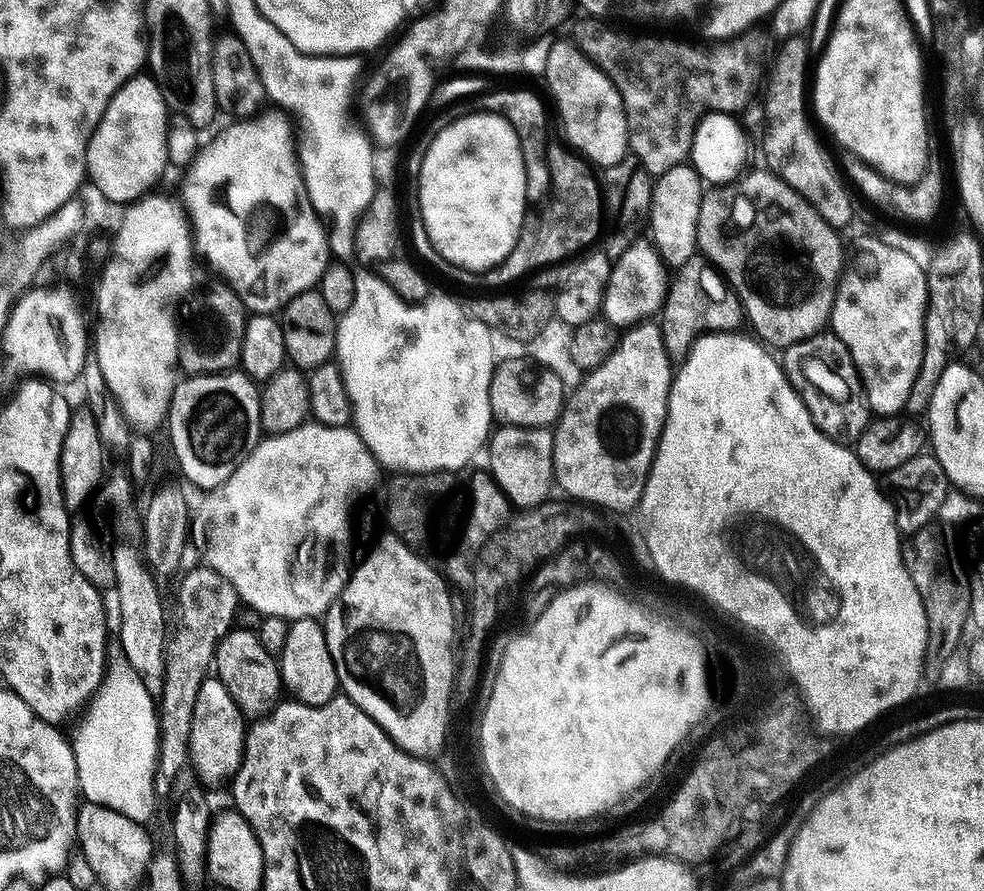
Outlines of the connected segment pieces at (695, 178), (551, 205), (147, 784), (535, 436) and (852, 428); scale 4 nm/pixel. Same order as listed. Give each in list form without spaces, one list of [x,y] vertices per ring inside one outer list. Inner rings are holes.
[[[687,163],[674,166],[666,170],[666,174],[655,177],[652,185],[652,208],[648,211],[647,227],[652,228],[651,243],[656,249],[657,255],[669,269],[679,270],[686,261],[697,255],[696,235],[698,234],[698,210],[700,209],[700,197],[702,195],[702,181],[696,169]]]
[[[552,142],[548,145],[548,165],[552,186],[550,195],[543,201],[540,212],[544,218],[544,228],[540,228],[540,244],[536,244],[536,252],[524,252],[524,256],[508,256],[496,267],[479,273],[478,280],[488,287],[485,289],[503,289],[505,286],[500,283],[500,280],[503,280],[506,286],[512,286],[519,276],[524,276],[535,268],[544,268],[547,264],[556,264],[567,256],[575,257],[591,249],[595,245],[592,244],[595,240],[597,243],[602,232],[601,181],[597,173],[596,176],[592,173],[595,172],[593,165],[589,164],[579,152],[563,143],[560,144]]]
[[[123,654],[109,659],[104,683],[95,697],[96,709],[87,717],[88,736],[76,761],[76,778],[85,801],[113,808],[126,816],[135,817],[139,808],[152,808],[156,804],[158,761],[160,758],[160,718],[157,701],[153,700],[143,685],[142,678],[128,665]]]
[[[500,426],[491,433],[486,444],[487,471],[504,491],[509,505],[520,510],[536,510],[554,492],[554,462],[552,461],[552,432],[548,428],[513,428]]]
[[[825,330],[783,349],[782,367],[818,430],[839,444],[855,445],[856,439],[868,429],[870,409],[864,388],[860,385],[858,370],[843,342],[831,331]]]

